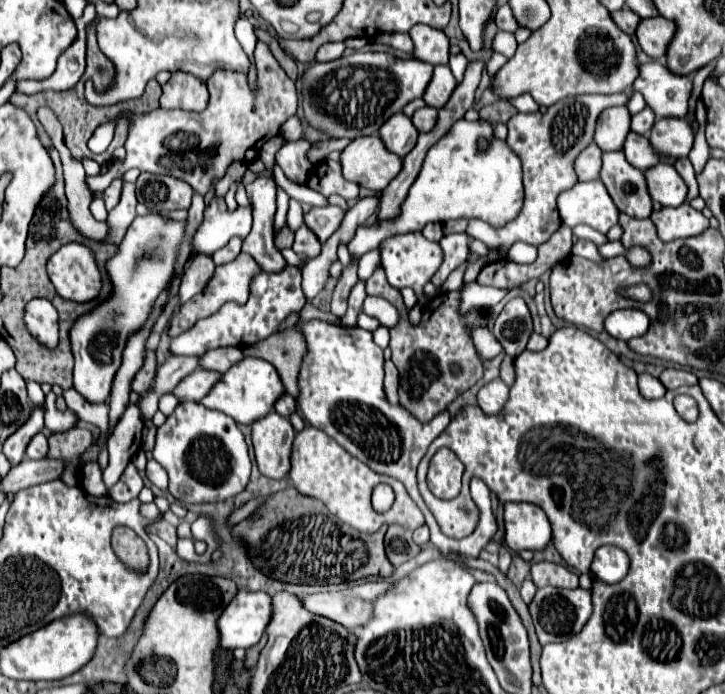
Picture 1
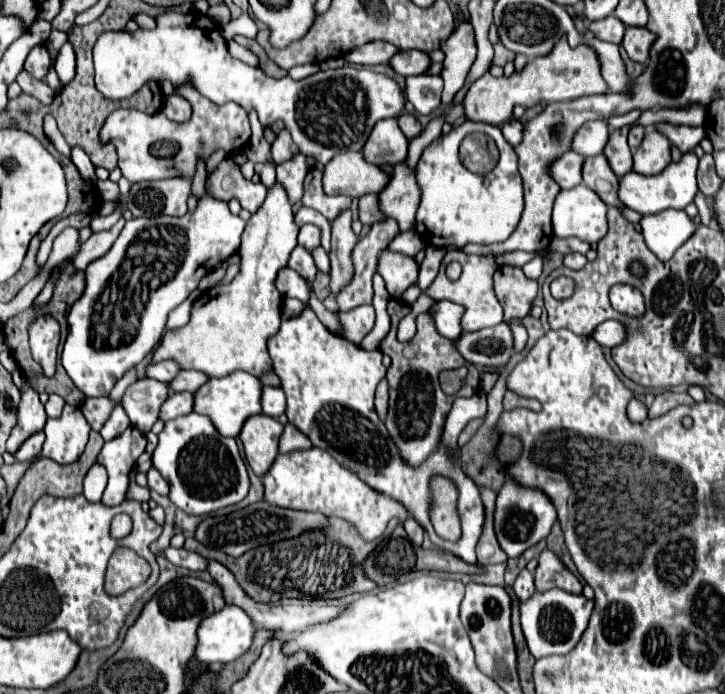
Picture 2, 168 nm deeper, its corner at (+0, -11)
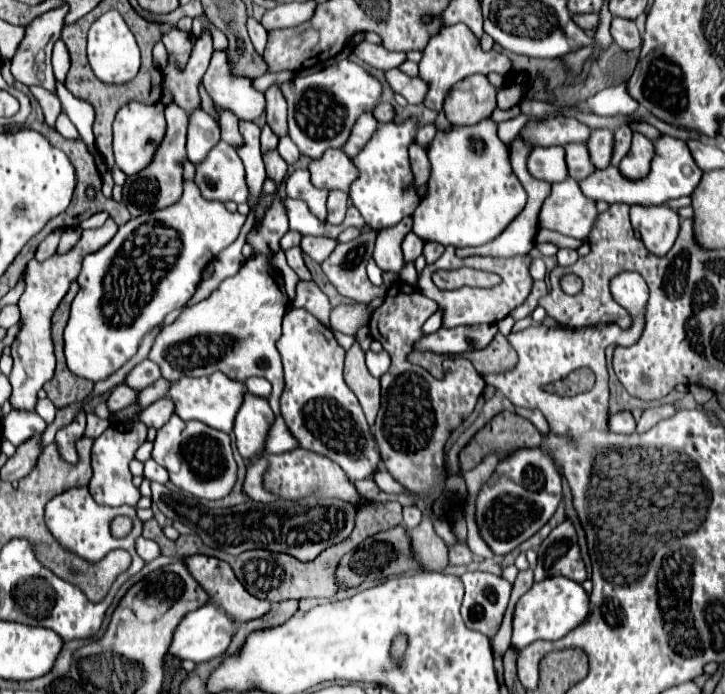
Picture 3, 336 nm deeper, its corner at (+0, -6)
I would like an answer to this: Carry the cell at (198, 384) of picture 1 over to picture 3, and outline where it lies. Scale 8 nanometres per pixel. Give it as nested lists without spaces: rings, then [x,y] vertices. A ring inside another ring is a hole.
[[[160,399],[160,401],[156,401],[156,403],[152,403],[150,407],[146,407],[140,415],[138,415],[138,419],[146,425],[146,427],[154,427],[154,429],[160,429],[168,419],[170,419],[170,415],[172,415],[172,411],[174,411],[174,407],[172,407],[172,401],[170,399]]]

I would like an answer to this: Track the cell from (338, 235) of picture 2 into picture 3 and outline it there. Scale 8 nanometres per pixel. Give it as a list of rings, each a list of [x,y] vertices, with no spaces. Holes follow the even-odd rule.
[[[330,191],[328,195],[328,223],[330,225],[340,225],[346,215],[346,203],[348,195],[344,191]]]

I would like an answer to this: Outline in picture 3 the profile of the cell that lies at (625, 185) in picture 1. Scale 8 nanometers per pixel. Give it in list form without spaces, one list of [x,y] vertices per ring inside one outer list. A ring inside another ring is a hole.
[[[566,143],[564,153],[566,153],[568,175],[572,179],[580,181],[594,171],[594,165],[590,163],[590,155],[588,155],[588,149],[584,143]]]

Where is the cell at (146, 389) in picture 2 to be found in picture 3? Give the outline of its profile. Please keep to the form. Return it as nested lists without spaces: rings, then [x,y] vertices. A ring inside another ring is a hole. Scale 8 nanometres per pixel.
[[[124,383],[122,385],[118,385],[112,393],[110,393],[110,397],[106,399],[106,403],[108,403],[108,409],[110,411],[118,411],[118,409],[124,409],[124,407],[128,407],[128,405],[132,405],[134,401],[136,401],[136,391],[132,391],[130,387],[126,387]]]

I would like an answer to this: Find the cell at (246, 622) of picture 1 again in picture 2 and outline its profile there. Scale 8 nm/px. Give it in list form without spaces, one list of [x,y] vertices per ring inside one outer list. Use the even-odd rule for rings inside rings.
[[[226,604],[220,612],[208,616],[204,620],[204,624],[200,624],[196,658],[204,664],[212,664],[212,662],[228,664],[232,660],[238,660],[252,646],[254,632],[256,632],[256,626],[252,626],[252,618],[246,616],[246,612],[242,608],[238,608],[234,604]]]

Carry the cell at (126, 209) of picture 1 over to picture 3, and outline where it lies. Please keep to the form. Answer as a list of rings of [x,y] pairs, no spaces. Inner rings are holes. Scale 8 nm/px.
[[[112,217],[106,219],[106,223],[98,229],[90,229],[84,231],[82,237],[78,239],[78,243],[64,255],[54,253],[52,257],[48,257],[46,261],[36,261],[30,259],[28,267],[24,271],[24,293],[18,301],[18,309],[20,309],[20,331],[12,343],[12,373],[10,373],[10,383],[12,383],[12,407],[14,409],[24,409],[24,411],[32,411],[36,405],[36,393],[42,389],[42,385],[46,381],[52,379],[54,375],[54,367],[56,367],[56,357],[54,357],[54,345],[52,345],[52,335],[50,335],[50,319],[56,311],[56,307],[60,305],[60,301],[64,299],[64,295],[70,289],[70,283],[76,281],[80,267],[82,267],[82,259],[88,253],[94,253],[98,249],[102,249],[118,231],[118,225],[114,223]]]

